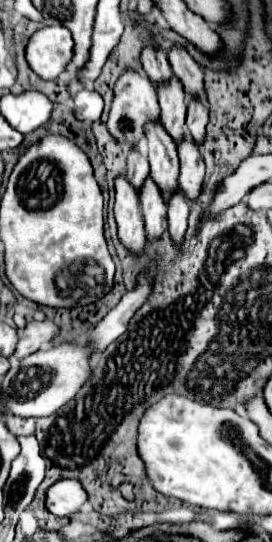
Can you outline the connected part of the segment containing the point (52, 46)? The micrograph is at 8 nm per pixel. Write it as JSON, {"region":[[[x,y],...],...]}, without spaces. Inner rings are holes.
{"region":[[[44,26],[36,30],[26,46],[30,68],[44,80],[56,80],[74,56],[74,40],[66,26]]]}

